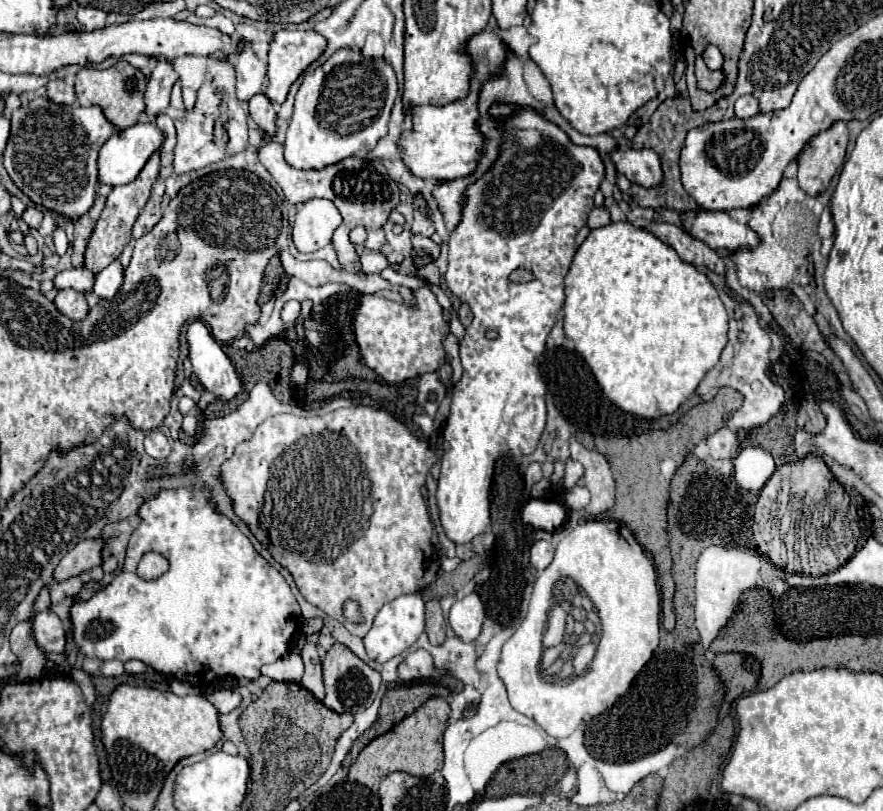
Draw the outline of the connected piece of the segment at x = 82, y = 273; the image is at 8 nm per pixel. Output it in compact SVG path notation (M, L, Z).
M79 267L79 269L69 269L69 271L61 271L55 279L53 279L53 285L57 289L77 289L77 291L93 291L93 283L95 283L95 273L91 273L89 269L85 267Z

